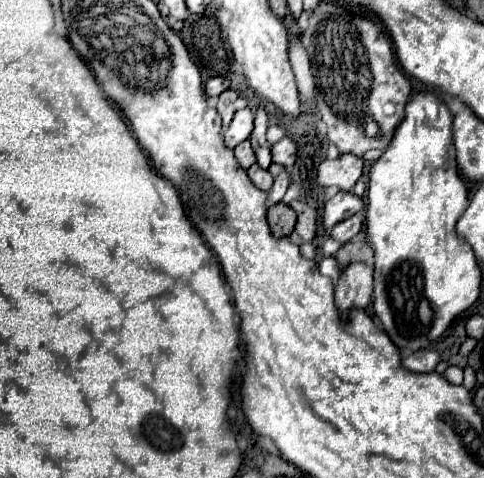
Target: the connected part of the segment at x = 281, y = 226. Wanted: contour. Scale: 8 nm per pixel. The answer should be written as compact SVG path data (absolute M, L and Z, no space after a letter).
M285 203L271 205L267 209L267 221L269 221L273 235L277 235L277 237L291 235L293 227L295 227L295 211Z

